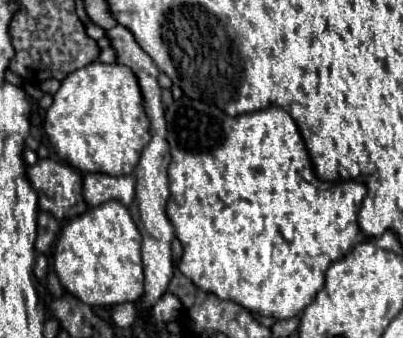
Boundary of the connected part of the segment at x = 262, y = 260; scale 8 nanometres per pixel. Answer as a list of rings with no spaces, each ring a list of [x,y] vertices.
[[[180,98],[172,106],[166,108],[166,128],[168,128],[168,144],[170,144],[170,166],[168,166],[168,182],[170,182],[170,198],[166,204],[166,214],[176,230],[178,240],[182,242],[184,254],[180,258],[178,268],[182,270],[184,276],[188,276],[200,290],[212,292],[222,300],[232,300],[246,310],[260,314],[260,316],[274,316],[278,320],[294,318],[298,316],[312,300],[314,296],[324,288],[324,274],[326,268],[334,262],[340,260],[350,252],[358,238],[358,210],[362,206],[362,200],[366,196],[366,184],[356,182],[356,180],[346,180],[346,182],[322,182],[314,174],[312,160],[306,152],[306,144],[302,140],[302,134],[292,120],[292,116],[278,106],[270,106],[258,112],[250,114],[240,114],[240,116],[228,116],[216,106],[204,104],[200,100],[192,98]]]

